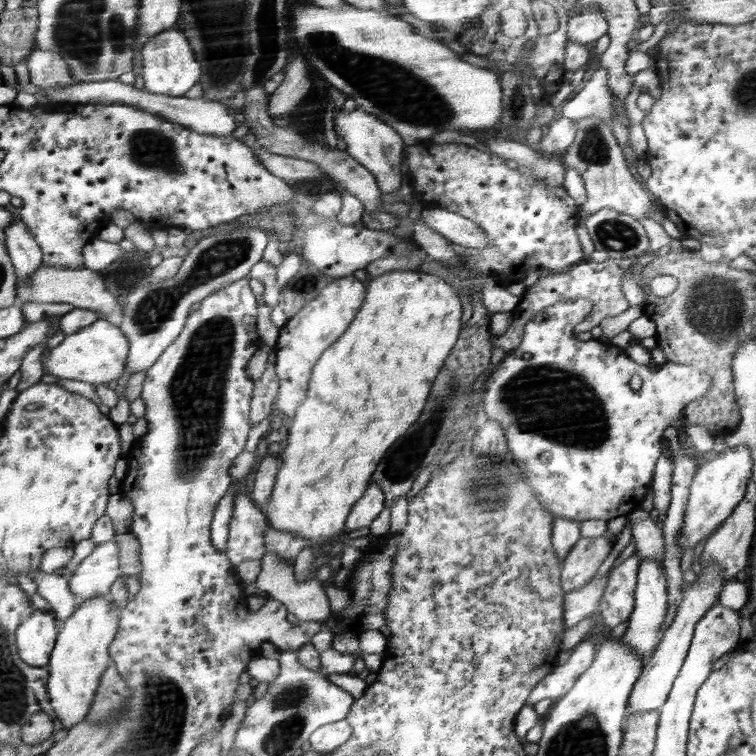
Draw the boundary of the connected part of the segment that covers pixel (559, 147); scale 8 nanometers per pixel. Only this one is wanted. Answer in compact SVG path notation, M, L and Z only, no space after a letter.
M559 116L548 124L548 134L540 139L540 155L548 157L551 154L562 153L573 143L575 134L576 121Z

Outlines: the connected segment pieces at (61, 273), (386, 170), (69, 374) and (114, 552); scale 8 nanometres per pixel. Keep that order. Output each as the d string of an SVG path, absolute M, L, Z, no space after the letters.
M42 265L42 268L34 274L30 281L22 281L18 290L18 304L24 303L69 303L78 308L94 310L96 313L116 314L120 308L118 298L108 290L102 274L94 269L86 268L62 268L62 266Z
M355 109L350 113L339 112L334 119L334 130L345 140L348 153L372 173L383 193L399 190L405 175L402 162L405 144L392 126L388 126L364 110Z
M101 319L74 336L66 336L59 346L49 350L45 354L44 368L48 374L59 378L77 379L95 386L110 384L112 380L124 376L129 366L132 345L129 335L120 326Z
M114 538L96 546L91 555L86 557L71 578L72 592L82 597L84 601L100 597L102 595L110 596L114 583L121 578L121 556L120 543Z

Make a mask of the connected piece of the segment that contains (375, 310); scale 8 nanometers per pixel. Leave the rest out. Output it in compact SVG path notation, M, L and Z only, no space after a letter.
M392 270L384 273L382 276L374 278L368 282L366 288L366 298L364 304L360 306L356 318L350 322L350 328L346 330L346 334L342 334L342 338L338 338L330 348L324 350L324 354L320 356L320 360L316 362L314 370L312 370L312 378L314 382L310 382L309 390L310 398L305 398L306 402L302 402L302 406L298 408L298 414L292 420L290 426L290 434L288 434L288 446L280 450L280 458L282 458L282 466L277 472L277 481L274 484L273 494L270 502L266 504L266 513L269 514L270 527L276 530L290 531L308 538L310 544L308 547L315 547L322 544L324 540L328 540L332 534L338 534L346 522L346 516L349 516L363 496L372 478L372 473L376 470L380 458L384 456L384 452L390 448L390 444L394 440L398 440L408 428L410 424L420 416L428 390L440 370L440 366L444 366L444 360L449 359L449 355L454 350L460 330L462 330L462 314L464 313L464 304L461 302L461 296L457 288L445 282L445 279L438 275L428 274L422 270Z

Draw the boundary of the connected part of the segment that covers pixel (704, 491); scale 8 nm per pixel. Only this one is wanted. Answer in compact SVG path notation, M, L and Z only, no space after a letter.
M744 443L727 447L710 462L699 461L689 488L684 520L678 536L680 551L695 548L700 540L717 532L718 528L721 528L722 524L732 516L734 509L744 500L746 489L752 480L753 466L753 451Z

